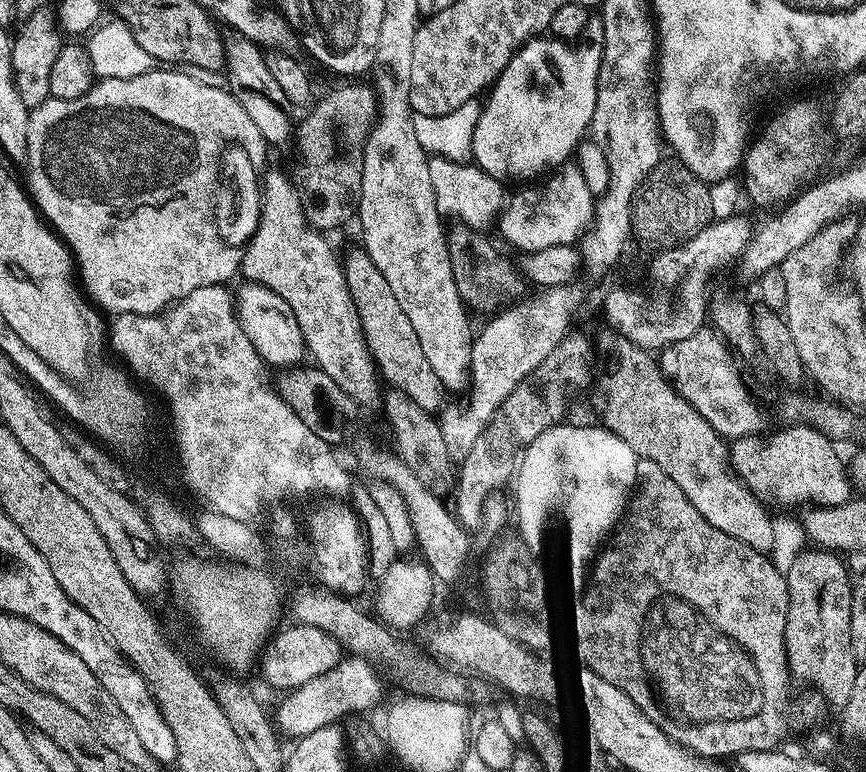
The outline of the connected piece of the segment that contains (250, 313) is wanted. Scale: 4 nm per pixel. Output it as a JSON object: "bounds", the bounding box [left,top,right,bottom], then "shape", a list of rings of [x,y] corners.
{"bounds":[234,282,306,366],"shape":[[[251,282],[242,284],[241,288],[234,292],[236,319],[240,321],[246,338],[250,338],[257,354],[269,365],[294,366],[303,361],[300,359],[305,359],[306,356],[304,340],[289,303],[266,285]]]}

